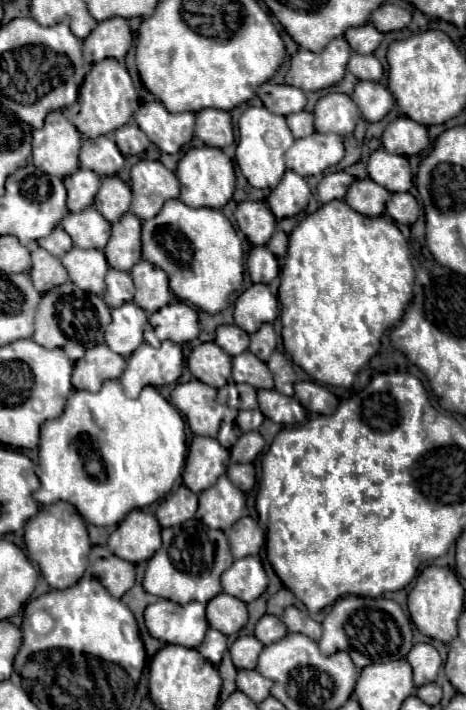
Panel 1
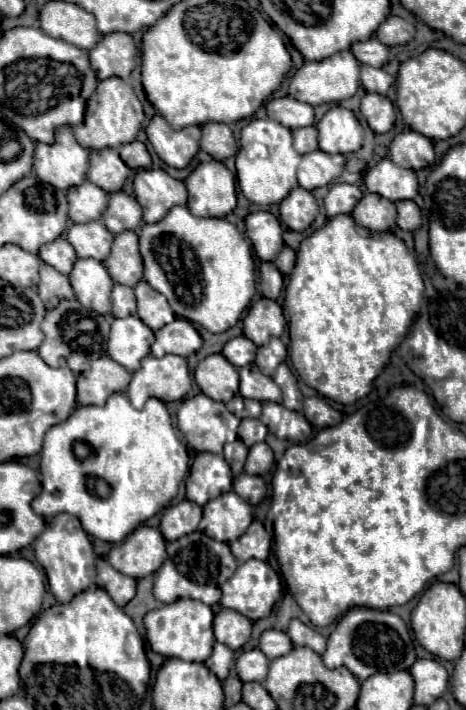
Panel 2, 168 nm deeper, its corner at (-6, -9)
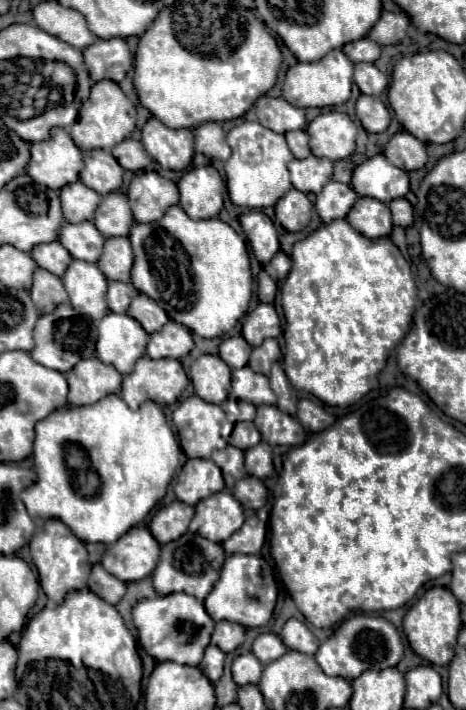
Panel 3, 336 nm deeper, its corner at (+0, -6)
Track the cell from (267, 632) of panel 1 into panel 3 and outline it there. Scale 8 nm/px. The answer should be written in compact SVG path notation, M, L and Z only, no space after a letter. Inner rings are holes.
M261 633L253 641L253 655L263 665L267 665L269 661L275 661L277 657L281 657L285 653L287 653L287 647L283 645L281 637L275 635L275 633Z

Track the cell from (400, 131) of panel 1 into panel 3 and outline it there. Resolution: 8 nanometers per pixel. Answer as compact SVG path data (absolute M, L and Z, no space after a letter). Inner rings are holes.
M399 131L389 139L385 147L385 157L399 169L415 171L427 163L427 145L411 133Z

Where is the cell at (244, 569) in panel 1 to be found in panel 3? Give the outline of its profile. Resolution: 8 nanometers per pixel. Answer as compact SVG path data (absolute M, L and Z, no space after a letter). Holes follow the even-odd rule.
M231 555L225 559L221 577L209 597L205 599L205 609L213 617L213 621L237 621L245 627L261 627L265 625L275 607L277 585L273 577L271 565L259 555Z

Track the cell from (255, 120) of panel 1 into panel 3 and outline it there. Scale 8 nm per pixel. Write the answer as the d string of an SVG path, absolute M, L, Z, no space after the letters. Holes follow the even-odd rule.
M243 121L241 125L235 125L227 133L227 141L233 151L231 157L225 161L227 191L229 191L229 199L235 205L249 207L249 209L271 207L293 187L287 169L289 161L293 161L293 153L289 153L283 135L263 127L257 121Z

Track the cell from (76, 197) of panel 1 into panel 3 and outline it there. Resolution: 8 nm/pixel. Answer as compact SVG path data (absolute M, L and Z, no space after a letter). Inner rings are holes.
M75 181L61 189L63 215L69 223L91 221L99 201L101 201L101 195L93 193L93 189L89 189L83 181Z

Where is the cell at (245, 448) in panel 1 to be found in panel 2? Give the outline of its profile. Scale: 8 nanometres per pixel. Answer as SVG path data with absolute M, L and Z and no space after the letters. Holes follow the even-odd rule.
M259 442L259 444L249 448L249 456L245 462L247 474L263 476L265 472L271 470L271 466L273 466L273 450L265 442Z

